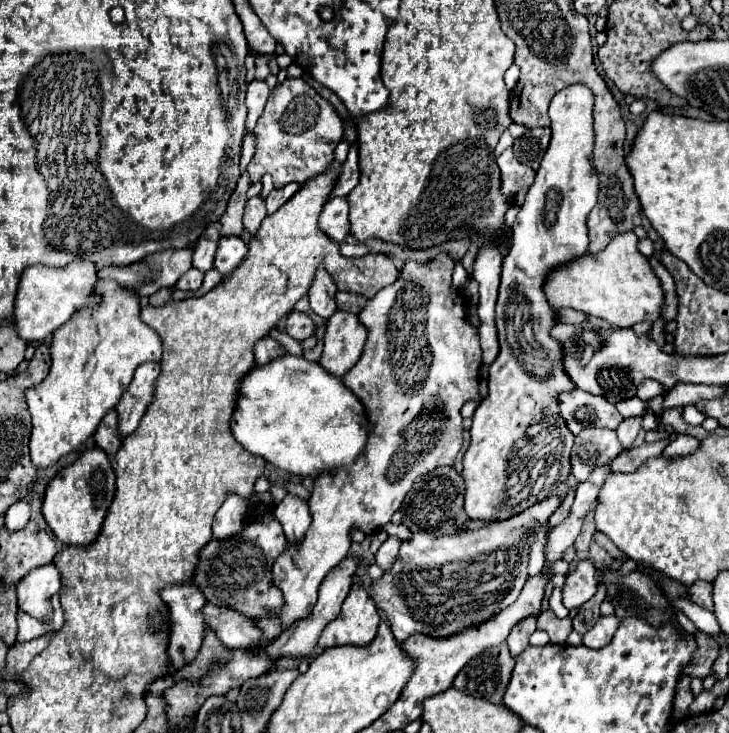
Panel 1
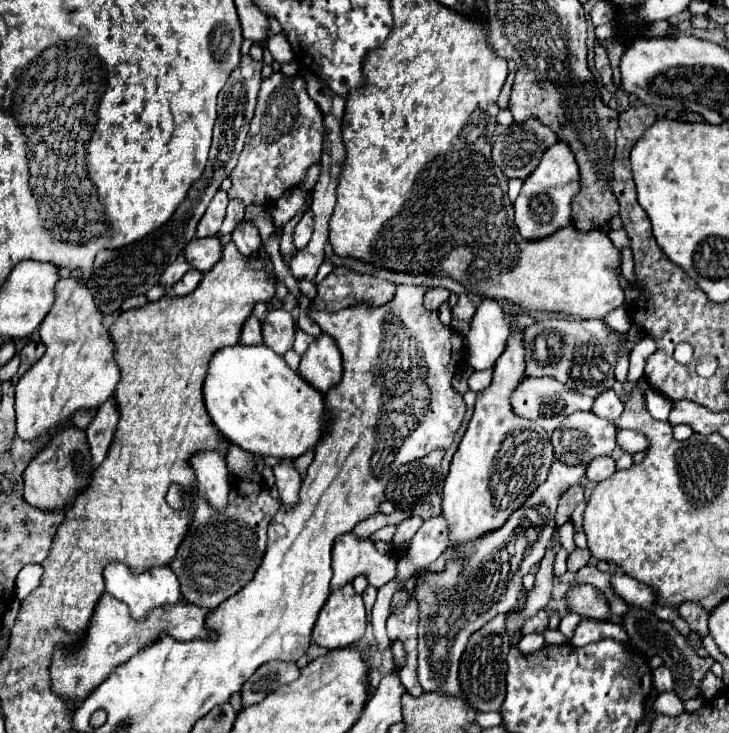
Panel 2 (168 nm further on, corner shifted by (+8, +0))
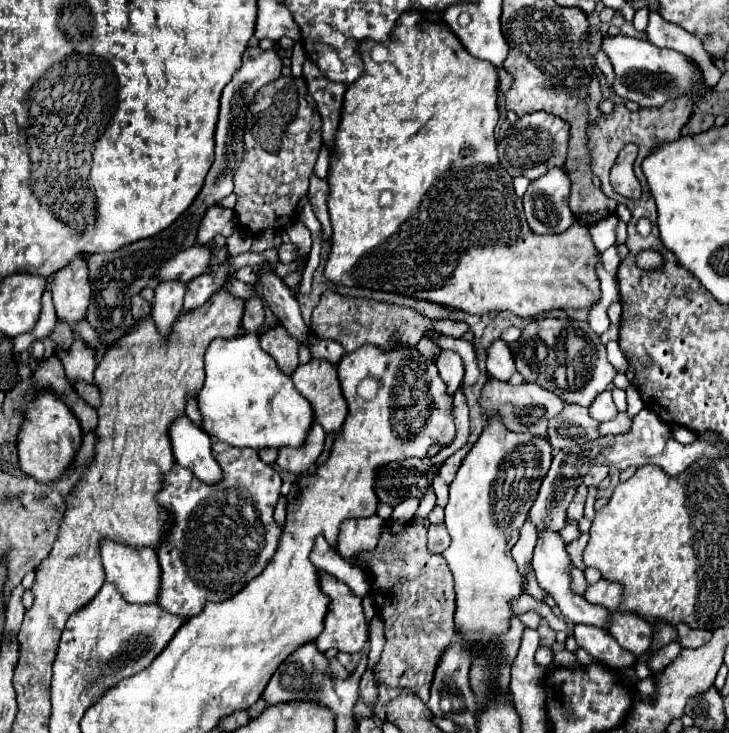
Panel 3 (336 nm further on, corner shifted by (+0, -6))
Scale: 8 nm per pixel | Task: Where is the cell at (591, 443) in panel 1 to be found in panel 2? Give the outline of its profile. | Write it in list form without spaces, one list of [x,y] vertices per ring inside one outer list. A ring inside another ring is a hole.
[[[574,412],[550,434],[554,454],[566,464],[590,462],[616,448],[616,428],[592,412]]]

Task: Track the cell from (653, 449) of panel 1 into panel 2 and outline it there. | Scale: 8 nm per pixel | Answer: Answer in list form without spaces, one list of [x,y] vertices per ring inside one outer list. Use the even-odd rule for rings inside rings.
[[[602,456],[602,458],[594,458],[588,466],[588,472],[586,472],[586,478],[590,482],[602,482],[606,478],[610,478],[614,474],[614,460],[610,456]]]

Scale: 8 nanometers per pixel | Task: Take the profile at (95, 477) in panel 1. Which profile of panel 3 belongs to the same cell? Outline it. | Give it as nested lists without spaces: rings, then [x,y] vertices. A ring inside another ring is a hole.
[[[52,392],[36,394],[36,400],[26,410],[26,420],[18,434],[18,456],[22,472],[40,484],[56,482],[72,466],[82,446],[82,436],[84,432],[80,422],[76,416],[72,416],[64,402],[60,402]]]

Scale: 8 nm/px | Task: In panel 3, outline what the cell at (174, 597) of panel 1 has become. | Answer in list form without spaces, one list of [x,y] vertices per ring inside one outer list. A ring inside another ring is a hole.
[[[106,540],[102,546],[102,564],[106,570],[106,582],[114,584],[122,598],[130,604],[158,604],[160,598],[160,584],[162,584],[162,568],[158,562],[158,554],[150,548],[134,550],[126,548],[118,542]]]

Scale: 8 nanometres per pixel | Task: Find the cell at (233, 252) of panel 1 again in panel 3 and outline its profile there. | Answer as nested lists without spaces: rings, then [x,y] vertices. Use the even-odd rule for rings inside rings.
[[[196,244],[194,248],[188,248],[186,252],[172,256],[160,270],[158,278],[160,280],[172,280],[178,278],[182,282],[188,282],[200,274],[204,274],[210,268],[212,260],[212,250],[208,246]]]

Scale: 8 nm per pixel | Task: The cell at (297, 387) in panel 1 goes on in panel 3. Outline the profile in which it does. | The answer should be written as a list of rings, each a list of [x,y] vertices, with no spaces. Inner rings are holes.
[[[242,334],[238,338],[226,340],[226,338],[216,338],[210,342],[206,354],[206,382],[202,388],[202,394],[198,394],[198,408],[202,412],[202,422],[204,430],[218,440],[230,444],[230,446],[240,446],[240,448],[300,448],[314,424],[314,410],[310,402],[296,390],[292,378],[284,374],[274,358],[266,354],[260,348],[258,334]]]

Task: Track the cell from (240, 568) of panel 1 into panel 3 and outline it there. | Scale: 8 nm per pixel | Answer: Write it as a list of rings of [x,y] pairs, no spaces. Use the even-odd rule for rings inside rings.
[[[222,442],[212,444],[214,458],[222,464],[222,470],[226,470],[226,480],[216,486],[202,484],[194,478],[194,474],[186,472],[182,466],[174,466],[172,472],[164,476],[164,488],[158,494],[158,502],[166,506],[176,518],[172,532],[166,538],[166,544],[162,550],[158,550],[158,560],[162,564],[162,608],[168,608],[168,612],[192,618],[202,612],[206,602],[224,602],[238,594],[252,578],[256,578],[270,558],[274,556],[278,548],[280,538],[280,526],[274,520],[274,506],[280,496],[282,478],[280,474],[264,464],[258,458],[258,452],[252,448],[234,448]]]

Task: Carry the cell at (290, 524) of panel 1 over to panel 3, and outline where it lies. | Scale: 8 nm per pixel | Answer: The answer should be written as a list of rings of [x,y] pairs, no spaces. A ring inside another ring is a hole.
[[[314,422],[314,430],[310,430],[310,440],[306,440],[306,444],[302,444],[302,448],[278,450],[276,464],[280,468],[296,474],[296,476],[306,472],[316,462],[316,458],[320,456],[322,446],[324,446],[324,438],[326,438],[324,428],[318,422]]]

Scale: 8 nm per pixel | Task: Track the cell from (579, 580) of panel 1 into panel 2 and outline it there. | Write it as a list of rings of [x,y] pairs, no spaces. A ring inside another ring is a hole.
[[[572,586],[566,600],[570,604],[570,610],[584,618],[594,618],[594,620],[610,618],[608,600],[600,590],[594,590],[594,586]]]

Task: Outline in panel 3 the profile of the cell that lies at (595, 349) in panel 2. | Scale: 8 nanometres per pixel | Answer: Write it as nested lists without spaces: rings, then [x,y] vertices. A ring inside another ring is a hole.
[[[556,318],[534,320],[510,346],[516,360],[516,370],[524,376],[524,380],[558,392],[566,402],[588,408],[598,394],[614,388],[616,370],[606,358],[606,346],[600,336],[590,330],[588,322]]]

